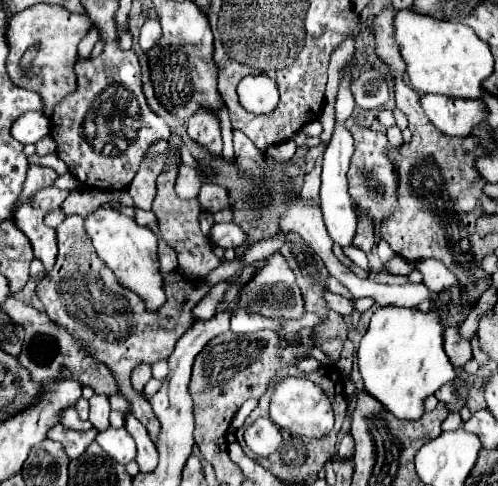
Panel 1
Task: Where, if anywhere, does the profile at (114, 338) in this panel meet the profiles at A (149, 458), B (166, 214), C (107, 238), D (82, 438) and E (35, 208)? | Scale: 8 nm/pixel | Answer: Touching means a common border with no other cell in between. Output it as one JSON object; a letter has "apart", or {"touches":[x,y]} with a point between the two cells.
{"A":{"touches":[143,425]},"B":{"touches":[200,277]},"C":{"touches":[118,278]},"D":"apart","E":{"touches":[57,251]}}

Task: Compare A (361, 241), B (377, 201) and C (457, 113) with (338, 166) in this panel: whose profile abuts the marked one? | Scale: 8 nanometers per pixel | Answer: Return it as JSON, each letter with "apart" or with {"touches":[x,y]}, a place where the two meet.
{"A":{"touches":[356,226]},"B":{"touches":[348,169]},"C":"apart"}

